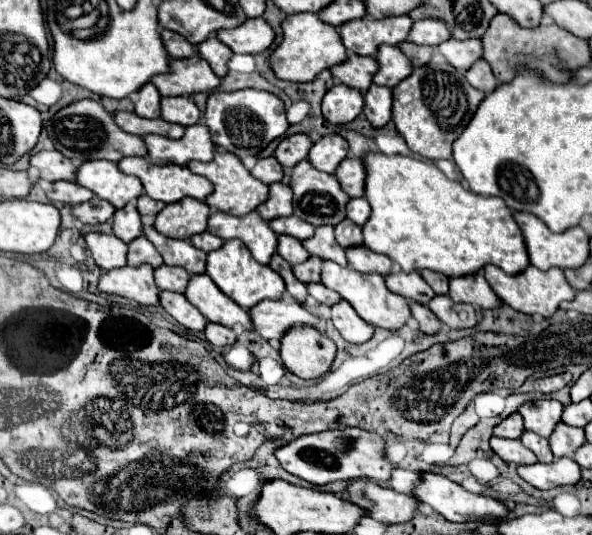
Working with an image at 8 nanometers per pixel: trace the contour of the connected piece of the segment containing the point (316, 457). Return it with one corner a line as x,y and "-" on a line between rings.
344,427
334,431
322,431
314,435
302,435
292,443
280,447
276,453
280,465
300,479
312,485
326,485
332,481
352,481
352,479
370,479
370,481
390,481
392,471
396,469
386,459
386,443
384,439
360,427

